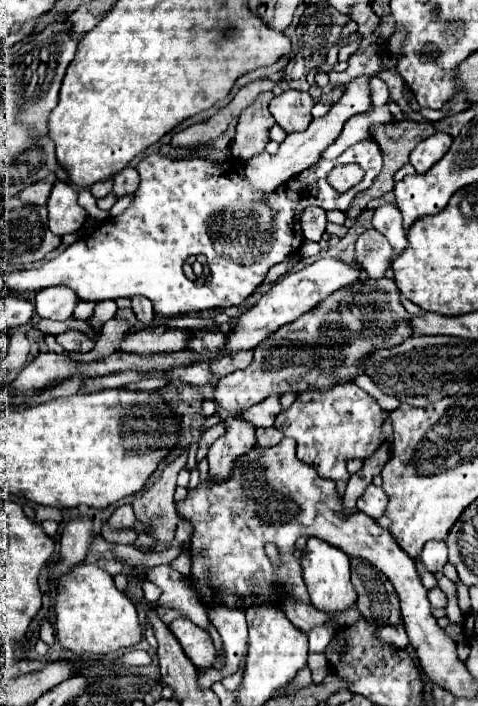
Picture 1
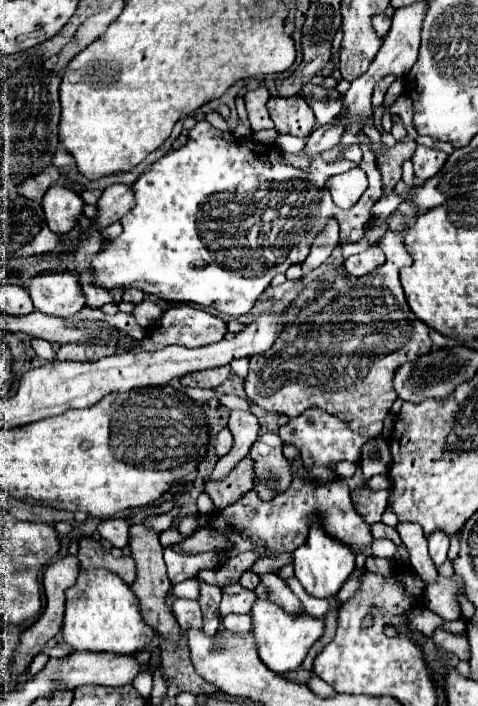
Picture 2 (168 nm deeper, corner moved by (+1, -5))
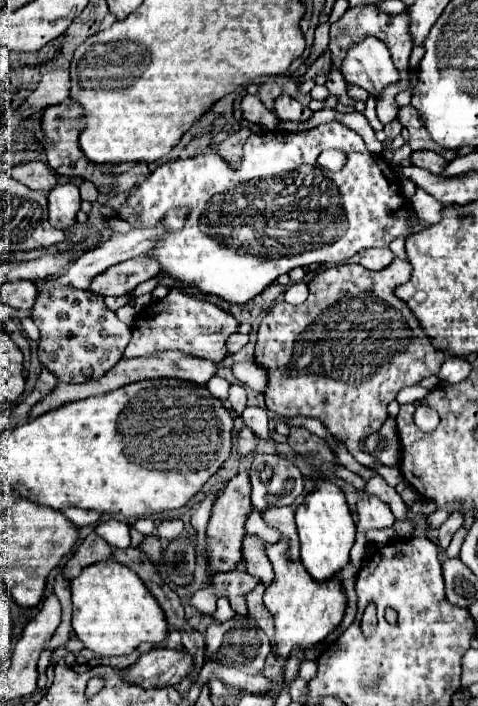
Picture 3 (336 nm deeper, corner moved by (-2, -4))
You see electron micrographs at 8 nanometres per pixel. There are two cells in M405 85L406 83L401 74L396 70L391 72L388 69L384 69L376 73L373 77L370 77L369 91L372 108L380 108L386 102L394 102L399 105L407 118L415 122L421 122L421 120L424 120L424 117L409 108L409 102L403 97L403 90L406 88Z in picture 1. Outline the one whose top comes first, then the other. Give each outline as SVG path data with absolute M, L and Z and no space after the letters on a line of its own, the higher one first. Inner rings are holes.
M384 69L383 71L376 73L376 76L380 78L380 80L385 81L388 86L387 88L389 88L390 94L388 102L398 104L403 113L406 114L406 117L411 120L415 122L421 122L421 120L424 120L424 117L421 116L420 113L414 112L411 108L409 108L409 102L403 97L403 90L406 88L406 83L401 74L399 74L396 70L391 72L388 69Z
M376 75L369 79L370 98L372 108L380 108L389 100L389 88L385 81L380 80Z

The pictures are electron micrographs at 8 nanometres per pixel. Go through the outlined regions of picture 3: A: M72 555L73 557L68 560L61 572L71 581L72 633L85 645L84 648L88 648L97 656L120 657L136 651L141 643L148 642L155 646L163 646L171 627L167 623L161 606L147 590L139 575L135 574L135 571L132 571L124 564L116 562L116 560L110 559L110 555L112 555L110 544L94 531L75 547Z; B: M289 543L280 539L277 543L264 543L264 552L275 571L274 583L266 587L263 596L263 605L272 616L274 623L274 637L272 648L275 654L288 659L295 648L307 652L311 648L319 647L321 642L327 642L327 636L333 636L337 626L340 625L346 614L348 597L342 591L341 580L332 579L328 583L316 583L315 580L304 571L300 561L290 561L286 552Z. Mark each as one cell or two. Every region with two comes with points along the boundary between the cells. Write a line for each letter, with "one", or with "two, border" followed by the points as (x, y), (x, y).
A: two, border (109, 559), (95, 561), (87, 565), (70, 579)
B: one

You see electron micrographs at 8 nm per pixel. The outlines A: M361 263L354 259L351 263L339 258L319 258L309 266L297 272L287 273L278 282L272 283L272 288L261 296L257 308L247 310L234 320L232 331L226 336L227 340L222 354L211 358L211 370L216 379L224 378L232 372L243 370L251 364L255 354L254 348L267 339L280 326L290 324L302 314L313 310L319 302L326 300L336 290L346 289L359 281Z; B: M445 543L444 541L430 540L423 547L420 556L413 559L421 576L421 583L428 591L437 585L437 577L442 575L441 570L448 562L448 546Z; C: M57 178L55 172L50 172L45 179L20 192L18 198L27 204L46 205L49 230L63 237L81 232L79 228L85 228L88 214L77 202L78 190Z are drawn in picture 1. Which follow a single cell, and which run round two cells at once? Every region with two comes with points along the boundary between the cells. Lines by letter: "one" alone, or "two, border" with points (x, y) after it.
A: two, border (253, 349), (224, 352), (222, 354)
B: two, border (419, 556), (422, 564), (436, 577)
C: two, border (57, 179), (52, 185), (46, 204)

